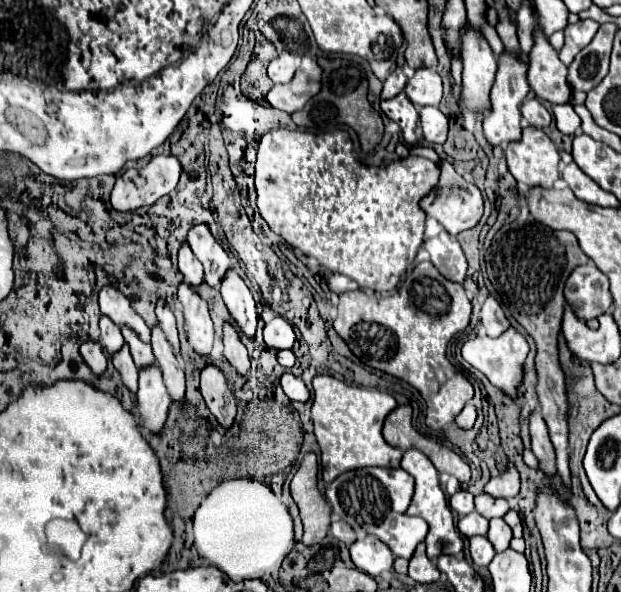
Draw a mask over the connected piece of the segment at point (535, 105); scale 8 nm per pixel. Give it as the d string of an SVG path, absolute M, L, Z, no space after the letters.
M526 99L520 107L520 113L528 125L538 127L538 129L546 129L552 121L552 115L548 113L548 109L538 99Z

